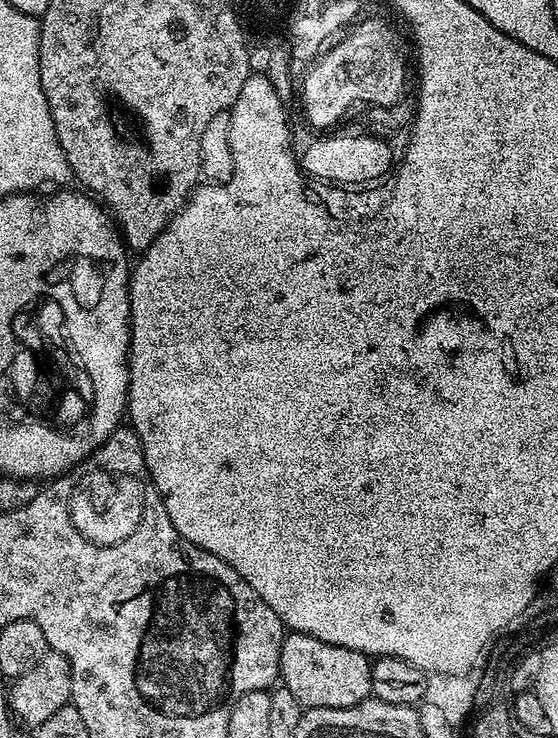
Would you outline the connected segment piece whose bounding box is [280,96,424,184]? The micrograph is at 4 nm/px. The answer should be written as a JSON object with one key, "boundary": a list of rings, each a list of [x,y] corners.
{"boundary":[[[400,96],[400,100],[393,105],[386,103],[378,107],[380,115],[384,120],[374,120],[372,122],[362,118],[354,117],[359,107],[357,105],[348,105],[341,112],[337,124],[330,125],[327,128],[321,128],[310,122],[309,115],[292,106],[285,106],[280,111],[282,117],[282,126],[288,131],[288,157],[290,162],[296,168],[297,178],[300,176],[320,176],[320,180],[332,180],[332,184],[364,184],[364,180],[368,178],[358,178],[358,180],[348,180],[348,178],[340,178],[340,176],[332,176],[328,172],[332,170],[310,170],[308,166],[302,163],[302,154],[305,145],[319,141],[330,140],[372,140],[380,146],[384,146],[384,150],[388,152],[388,162],[384,166],[382,172],[378,172],[376,176],[388,176],[388,172],[398,172],[396,168],[404,168],[404,164],[400,164],[400,160],[408,160],[408,148],[412,148],[412,140],[416,140],[416,123],[420,120],[420,108],[424,108],[424,100],[415,96]]]}

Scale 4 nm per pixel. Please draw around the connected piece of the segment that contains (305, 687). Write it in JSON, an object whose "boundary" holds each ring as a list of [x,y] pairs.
{"boundary":[[[289,631],[282,642],[280,680],[304,708],[349,708],[372,696],[369,657],[346,646],[334,646],[301,632]]]}

